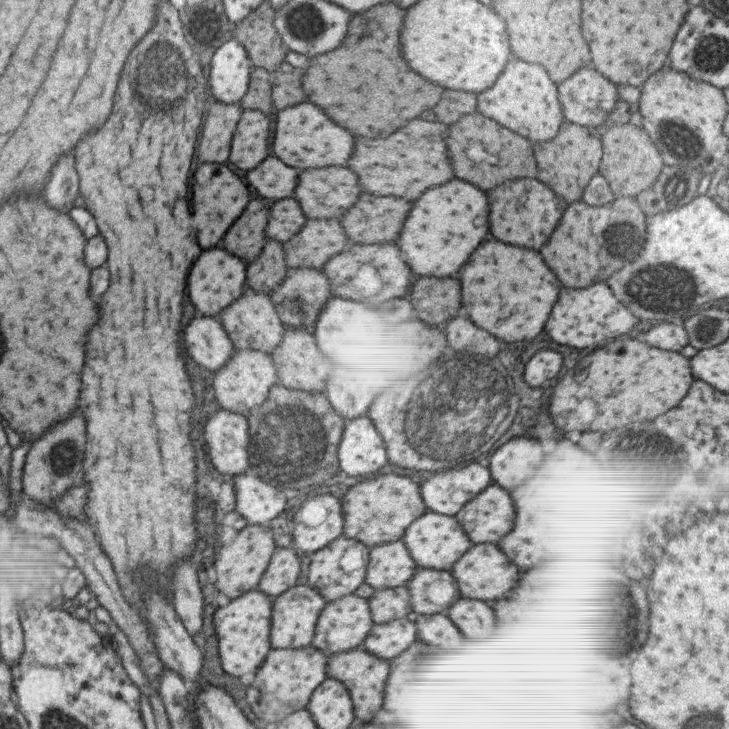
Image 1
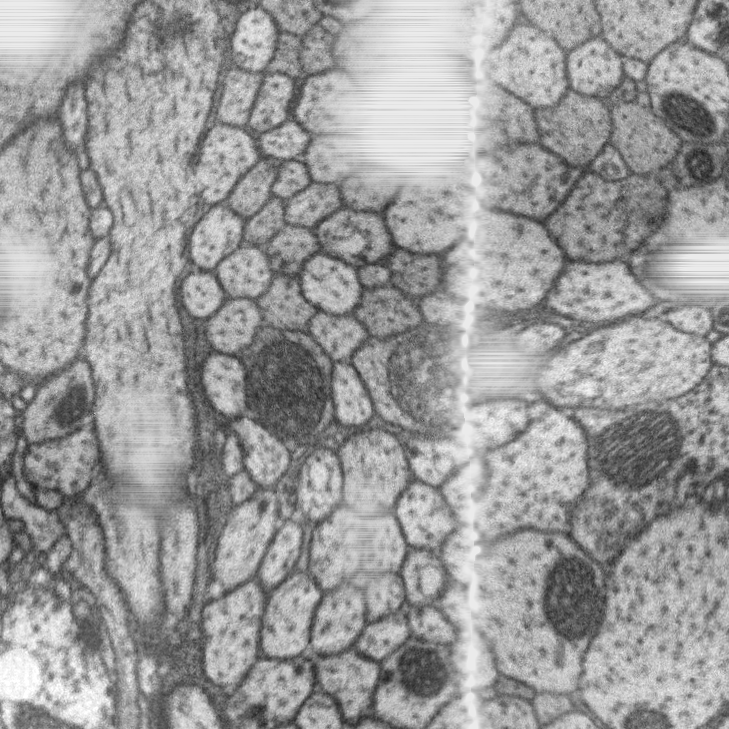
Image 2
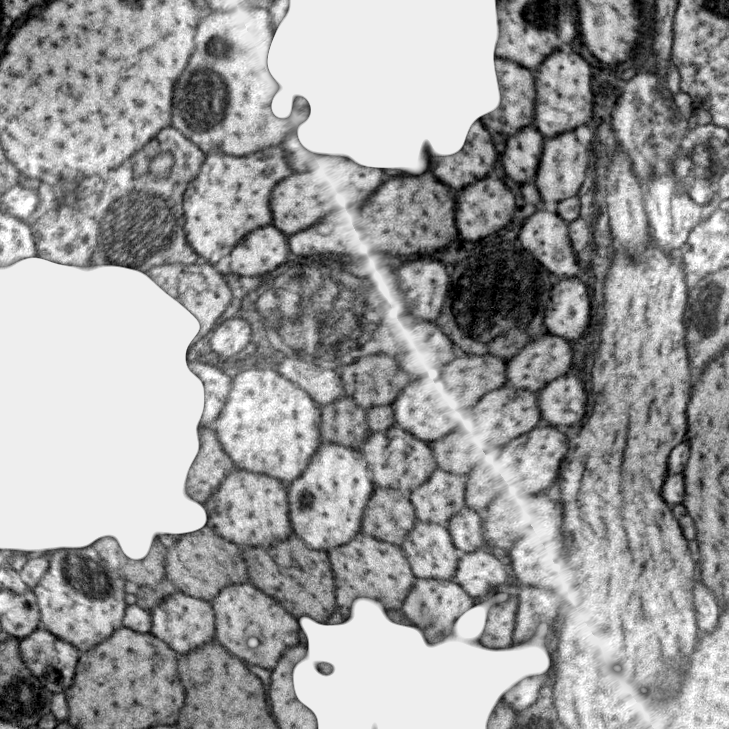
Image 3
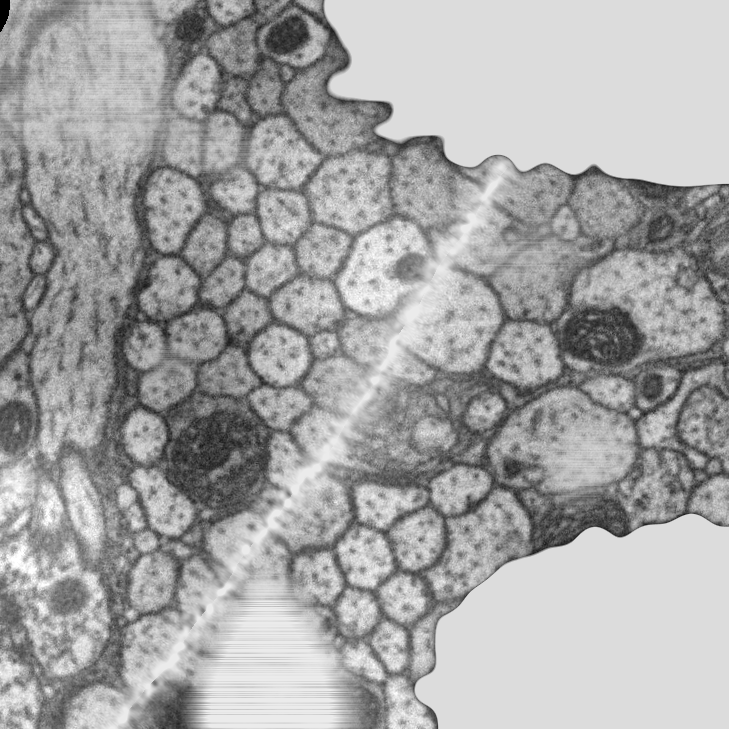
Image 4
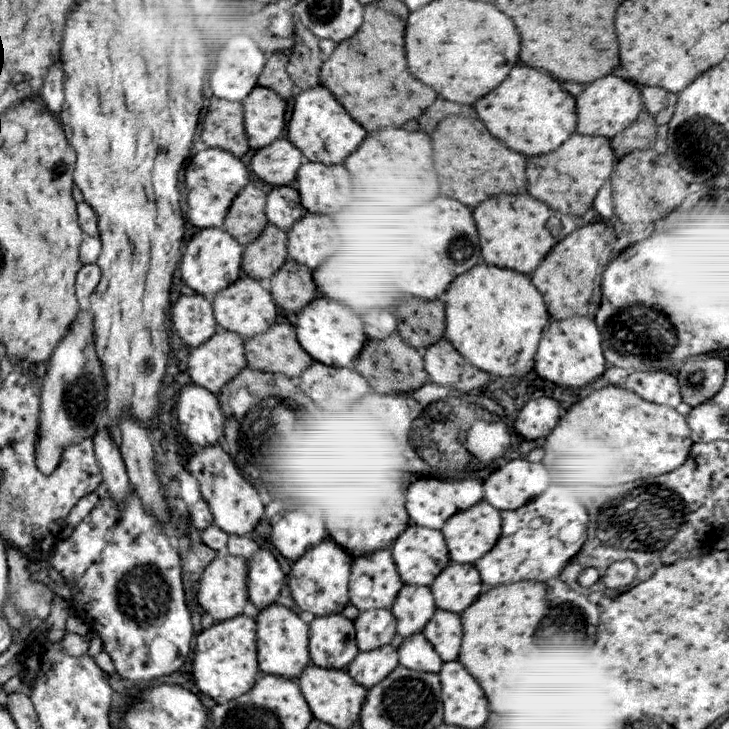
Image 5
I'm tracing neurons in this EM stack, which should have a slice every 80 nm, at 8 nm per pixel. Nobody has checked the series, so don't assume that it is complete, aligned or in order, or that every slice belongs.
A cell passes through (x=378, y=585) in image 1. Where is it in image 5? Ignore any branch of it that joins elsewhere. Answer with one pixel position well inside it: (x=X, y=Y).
(x=372, y=582)

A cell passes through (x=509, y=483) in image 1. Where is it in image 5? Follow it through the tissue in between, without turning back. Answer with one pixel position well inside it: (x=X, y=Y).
(x=511, y=487)

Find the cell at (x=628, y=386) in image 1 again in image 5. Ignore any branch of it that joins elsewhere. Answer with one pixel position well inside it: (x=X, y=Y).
(x=614, y=437)

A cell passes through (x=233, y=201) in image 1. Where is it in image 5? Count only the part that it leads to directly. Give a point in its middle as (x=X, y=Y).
(x=215, y=178)

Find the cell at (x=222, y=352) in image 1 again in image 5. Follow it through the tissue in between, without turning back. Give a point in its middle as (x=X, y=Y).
(x=194, y=318)

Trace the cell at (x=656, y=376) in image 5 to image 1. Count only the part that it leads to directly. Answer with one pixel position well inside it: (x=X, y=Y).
(x=666, y=336)

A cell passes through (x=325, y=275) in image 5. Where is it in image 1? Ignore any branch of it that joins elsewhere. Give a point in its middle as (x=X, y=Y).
(x=368, y=273)

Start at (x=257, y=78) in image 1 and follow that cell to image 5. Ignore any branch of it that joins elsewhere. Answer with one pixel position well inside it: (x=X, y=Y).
(x=274, y=76)

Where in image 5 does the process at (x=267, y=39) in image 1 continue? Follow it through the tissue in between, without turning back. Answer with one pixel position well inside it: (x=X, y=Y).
(x=272, y=27)

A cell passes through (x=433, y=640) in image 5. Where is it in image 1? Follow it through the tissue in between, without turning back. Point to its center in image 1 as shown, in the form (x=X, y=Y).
(x=474, y=618)

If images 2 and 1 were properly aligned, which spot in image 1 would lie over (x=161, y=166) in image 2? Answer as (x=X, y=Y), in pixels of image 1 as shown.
(x=151, y=207)

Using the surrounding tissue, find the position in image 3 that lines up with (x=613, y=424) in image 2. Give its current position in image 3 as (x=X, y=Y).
(x=160, y=248)

